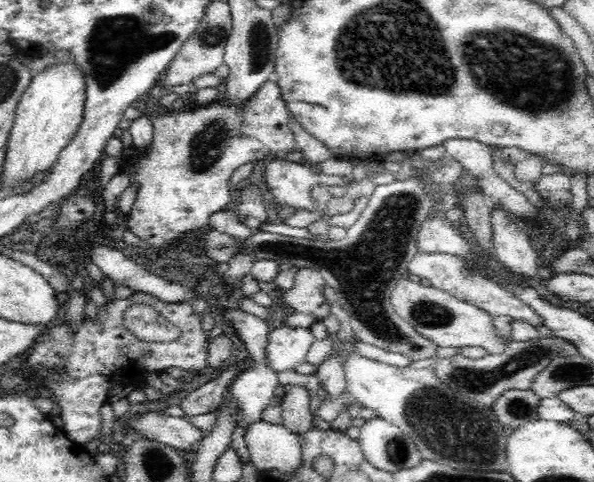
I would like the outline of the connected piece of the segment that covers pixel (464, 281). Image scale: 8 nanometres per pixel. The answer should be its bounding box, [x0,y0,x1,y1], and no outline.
[409,251,543,327]

